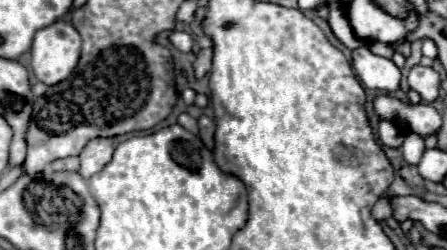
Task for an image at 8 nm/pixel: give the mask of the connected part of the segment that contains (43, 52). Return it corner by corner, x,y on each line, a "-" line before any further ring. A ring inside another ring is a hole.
56,20
38,30
30,50
36,78
48,86
66,80
78,64
80,48
82,38
68,20

